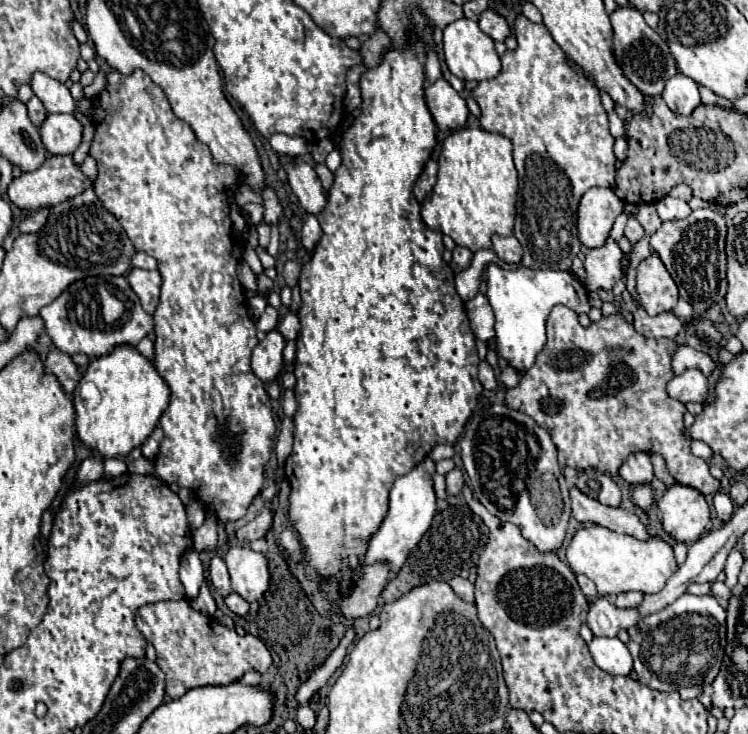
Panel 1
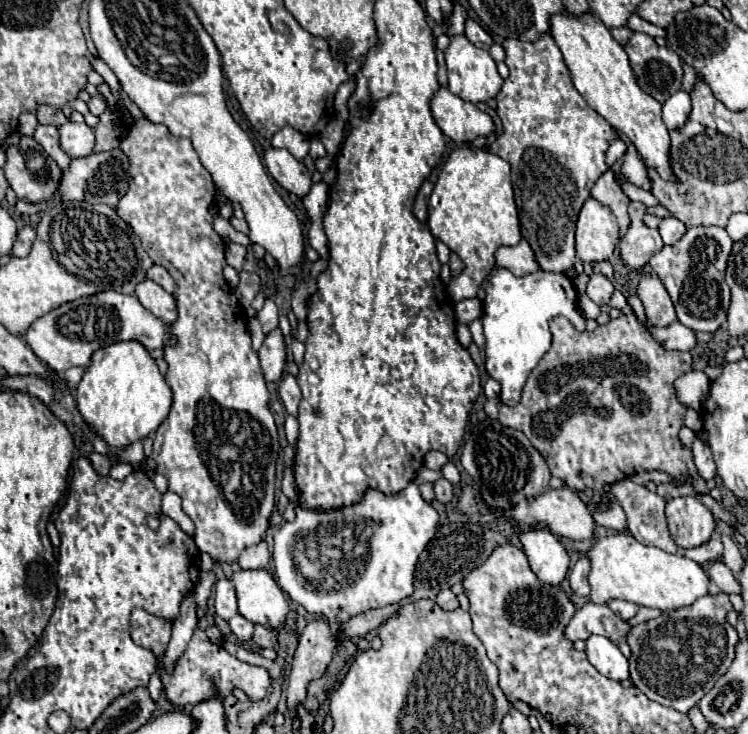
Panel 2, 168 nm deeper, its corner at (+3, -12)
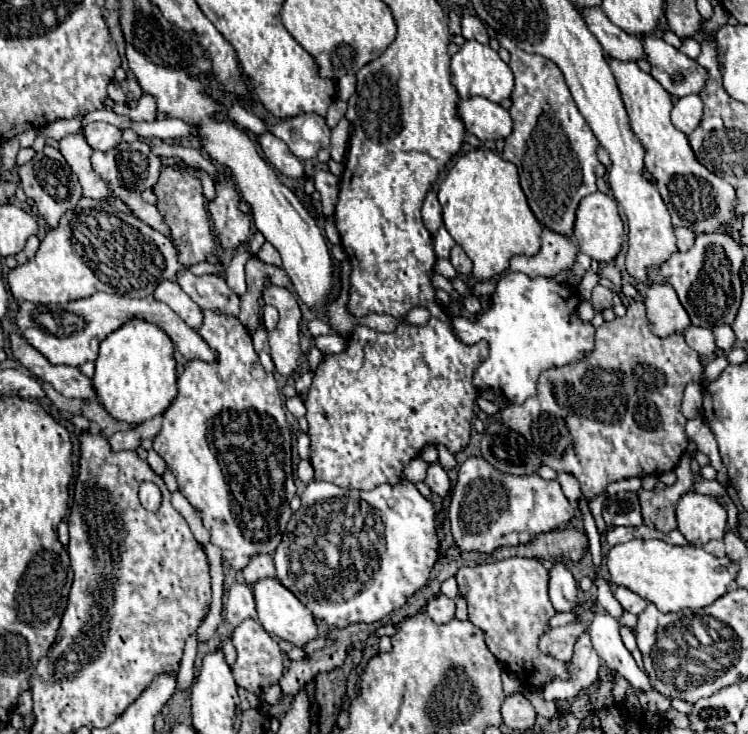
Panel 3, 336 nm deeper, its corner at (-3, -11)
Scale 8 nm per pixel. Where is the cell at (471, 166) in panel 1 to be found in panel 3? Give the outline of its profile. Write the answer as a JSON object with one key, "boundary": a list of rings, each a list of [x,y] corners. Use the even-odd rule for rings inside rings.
{"boundary":[[[472,149],[458,157],[454,167],[448,171],[446,179],[440,183],[438,201],[442,205],[444,227],[452,239],[466,251],[472,259],[474,269],[472,277],[476,281],[488,281],[508,269],[508,259],[512,255],[534,255],[540,249],[540,223],[534,219],[534,213],[528,207],[528,201],[518,183],[518,171],[514,163],[504,161],[500,155],[484,149]]]}

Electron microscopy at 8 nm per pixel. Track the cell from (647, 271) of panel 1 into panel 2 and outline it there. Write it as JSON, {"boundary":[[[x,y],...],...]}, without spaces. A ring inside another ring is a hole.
{"boundary":[[[656,274],[642,276],[636,294],[644,304],[650,326],[662,328],[662,326],[670,326],[672,322],[676,322],[676,312],[672,308],[672,300]]]}

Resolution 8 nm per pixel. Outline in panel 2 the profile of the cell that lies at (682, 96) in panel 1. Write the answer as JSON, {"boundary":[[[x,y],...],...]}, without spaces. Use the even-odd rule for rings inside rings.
{"boundary":[[[680,90],[674,96],[670,96],[664,106],[662,106],[662,116],[664,116],[664,124],[668,126],[668,130],[674,128],[682,128],[690,116],[692,104],[690,104],[690,94]]]}

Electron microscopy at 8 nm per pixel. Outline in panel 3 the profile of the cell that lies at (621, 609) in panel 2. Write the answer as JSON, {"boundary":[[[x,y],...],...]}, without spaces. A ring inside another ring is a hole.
{"boundary":[[[618,587],[618,589],[614,591],[614,597],[616,597],[618,603],[624,607],[624,611],[630,611],[630,613],[634,613],[634,615],[640,615],[640,613],[646,609],[646,605],[648,605],[646,599],[642,599],[640,595],[632,593],[632,591],[626,589],[626,587]]]}

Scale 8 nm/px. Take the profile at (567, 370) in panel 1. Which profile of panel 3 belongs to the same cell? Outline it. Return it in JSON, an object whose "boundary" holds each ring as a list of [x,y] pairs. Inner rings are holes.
{"boundary":[[[630,301],[628,313],[624,317],[616,317],[612,323],[604,323],[596,329],[596,343],[590,355],[584,355],[584,359],[578,363],[544,371],[538,377],[536,395],[526,399],[522,405],[506,407],[502,411],[502,423],[522,433],[544,465],[558,473],[564,471],[574,475],[584,497],[594,499],[606,489],[608,483],[630,477],[660,475],[678,465],[688,447],[684,433],[686,421],[680,413],[682,391],[686,383],[700,379],[702,363],[696,359],[696,351],[684,343],[682,333],[668,335],[666,339],[654,335],[648,327],[644,303]]]}

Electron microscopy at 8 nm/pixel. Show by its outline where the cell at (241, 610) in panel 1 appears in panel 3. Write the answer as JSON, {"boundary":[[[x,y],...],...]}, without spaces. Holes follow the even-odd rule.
{"boundary":[[[248,619],[248,621],[242,621],[234,633],[232,633],[232,641],[238,649],[238,659],[232,667],[232,673],[234,673],[234,679],[240,687],[252,691],[252,693],[258,693],[258,689],[262,685],[272,685],[272,683],[278,683],[278,679],[282,677],[282,671],[284,671],[284,665],[282,665],[282,651],[278,647],[278,643],[264,631],[264,627],[256,621],[256,619]]]}

